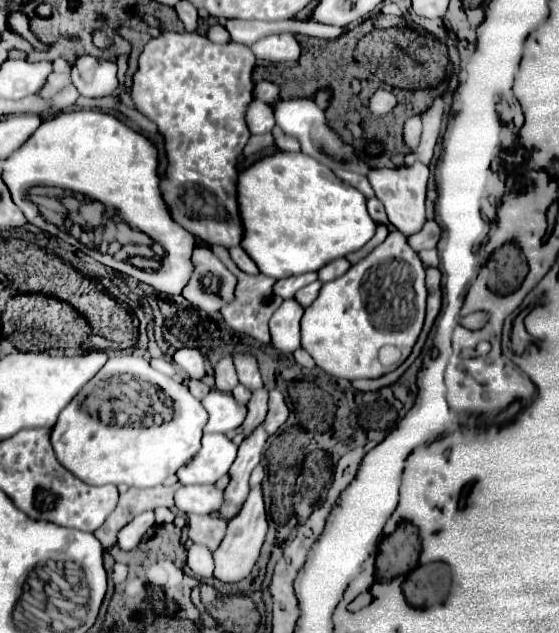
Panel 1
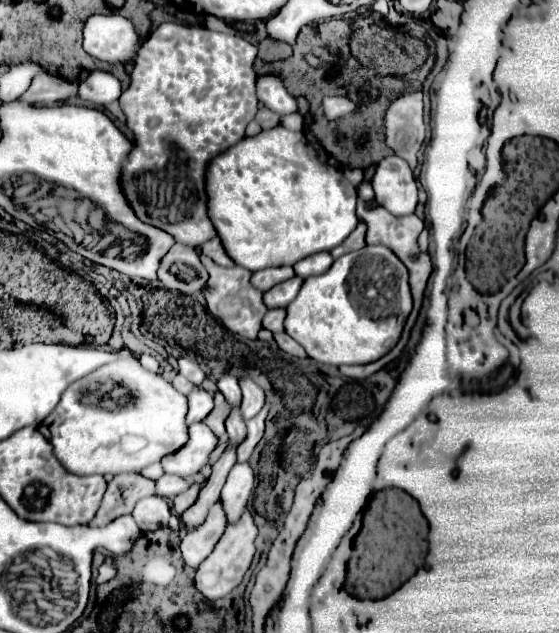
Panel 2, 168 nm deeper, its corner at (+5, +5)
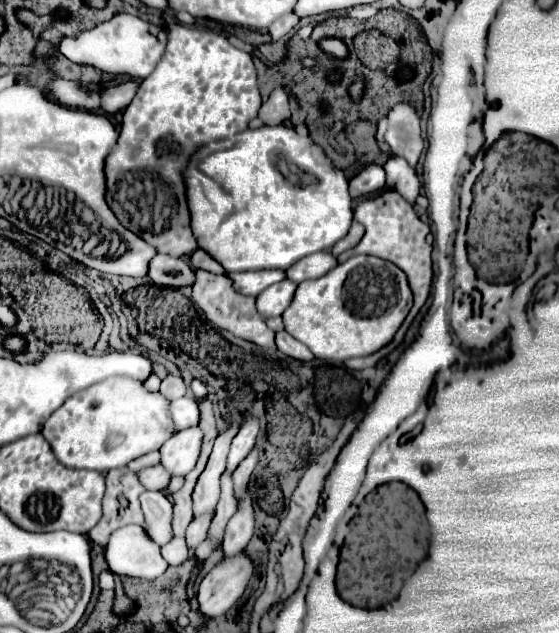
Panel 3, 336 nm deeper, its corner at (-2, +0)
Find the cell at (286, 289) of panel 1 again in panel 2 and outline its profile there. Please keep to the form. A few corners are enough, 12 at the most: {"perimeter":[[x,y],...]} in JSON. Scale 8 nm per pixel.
{"perimeter":[[268,267],[252,273],[252,285],[268,291],[294,277],[292,267]]}

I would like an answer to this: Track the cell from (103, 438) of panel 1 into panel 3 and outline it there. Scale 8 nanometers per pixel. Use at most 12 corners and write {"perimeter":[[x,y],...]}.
{"perimeter":[[111,376],[43,426],[63,466],[103,474],[175,434],[171,400]]}

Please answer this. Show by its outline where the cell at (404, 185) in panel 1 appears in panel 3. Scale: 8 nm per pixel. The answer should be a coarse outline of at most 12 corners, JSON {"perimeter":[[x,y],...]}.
{"perimeter":[[399,156],[383,168],[387,188],[413,206],[421,190],[415,170]]}

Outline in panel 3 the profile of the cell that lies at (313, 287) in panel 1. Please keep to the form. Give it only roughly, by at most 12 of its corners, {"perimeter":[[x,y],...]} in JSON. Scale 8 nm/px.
{"perimeter":[[277,282],[257,296],[259,314],[281,316],[297,284]]}

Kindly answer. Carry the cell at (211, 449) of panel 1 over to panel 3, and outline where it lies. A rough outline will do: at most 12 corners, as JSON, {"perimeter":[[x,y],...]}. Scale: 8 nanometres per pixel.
{"perimeter":[[179,430],[163,444],[161,464],[187,476],[201,454],[203,430]]}

